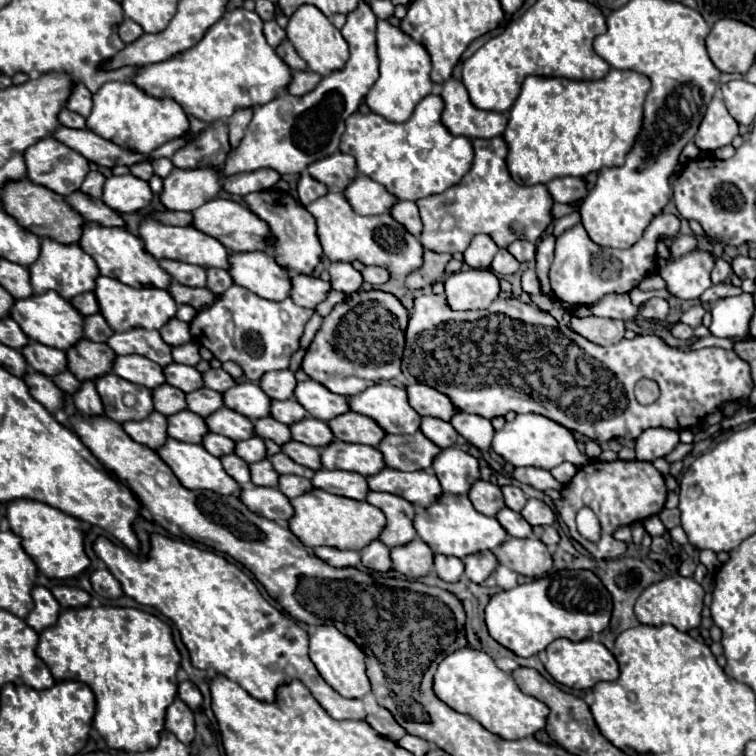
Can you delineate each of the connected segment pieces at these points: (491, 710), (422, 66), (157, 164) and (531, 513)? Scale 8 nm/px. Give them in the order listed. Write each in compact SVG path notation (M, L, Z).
M470 646L448 654L438 664L434 674L434 694L452 710L472 716L486 730L506 740L518 740L536 734L540 728L544 728L548 716L546 704L524 694L516 680L508 672L500 670L486 652L474 650Z
M377 20L378 60L380 60L380 78L366 94L366 104L372 112L384 116L390 122L404 122L412 116L416 104L432 92L430 80L430 56L426 48L412 40L398 26L388 20Z
M158 158L152 164L154 164L154 174L160 176L160 178L166 178L172 172L172 168L174 168L174 164L168 158Z
M530 498L520 514L532 526L552 526L556 522L556 514L552 512L552 508L548 504L544 504L542 500L536 500L536 498Z

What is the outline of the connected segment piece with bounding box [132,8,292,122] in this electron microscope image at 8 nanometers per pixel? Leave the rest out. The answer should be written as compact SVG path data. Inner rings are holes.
M236 8L226 12L204 38L166 62L138 68L132 78L150 96L170 96L186 114L202 122L216 122L232 116L236 108L258 108L268 100L288 92L292 82L290 68L278 58L262 32L264 22L256 12Z

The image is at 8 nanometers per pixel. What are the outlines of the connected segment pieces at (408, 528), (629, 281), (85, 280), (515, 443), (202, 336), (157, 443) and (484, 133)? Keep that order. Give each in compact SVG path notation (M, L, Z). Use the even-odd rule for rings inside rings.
M370 492L366 502L378 506L386 514L388 524L380 536L380 542L388 548L404 546L416 538L416 528L412 528L412 516L416 516L416 510L412 502L386 492Z
M674 214L656 216L650 226L646 228L644 236L630 248L618 250L618 248L602 248L594 244L584 226L576 224L574 228L566 230L556 240L556 252L554 262L550 266L550 282L556 296L568 304L580 304L580 306L592 306L600 302L608 294L626 294L632 288L636 288L644 278L656 272L656 242L660 234L674 236L678 232L678 218Z
M40 238L40 246L42 246L42 252L38 260L28 268L34 294L44 294L48 290L54 290L62 298L70 300L76 294L90 292L96 288L96 276L100 276L100 270L96 268L96 264L92 264L92 256L88 256L78 244L64 246L50 238Z
M518 414L512 422L506 422L506 426L494 434L492 448L512 466L534 466L542 470L552 470L562 462L572 462L578 468L588 462L588 458L580 454L572 430L556 424L554 420L548 420L542 414Z
M234 284L230 286L218 302L200 310L196 318L190 322L192 340L198 346L206 346L220 362L232 360L242 366L246 378L258 384L264 372L284 370L290 366L290 358L300 350L300 338L304 334L304 326L310 320L312 310L300 308L290 298L282 302L272 302L256 296L254 292ZM234 322L234 336L226 334L226 324Z
M152 412L146 420L140 420L140 422L126 422L126 424L122 424L122 428L128 432L128 436L132 440L136 440L138 444L144 444L152 450L162 448L168 438L166 416L162 416L160 412Z
M458 80L444 82L440 96L444 98L446 104L442 112L442 122L454 136L466 136L470 140L474 138L490 140L504 134L508 118L500 112L486 112L474 108L462 82Z

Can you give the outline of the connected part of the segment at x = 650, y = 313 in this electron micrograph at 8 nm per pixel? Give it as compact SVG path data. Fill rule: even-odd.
M650 298L646 304L640 306L640 314L646 320L658 320L664 322L670 314L670 304L664 298Z

